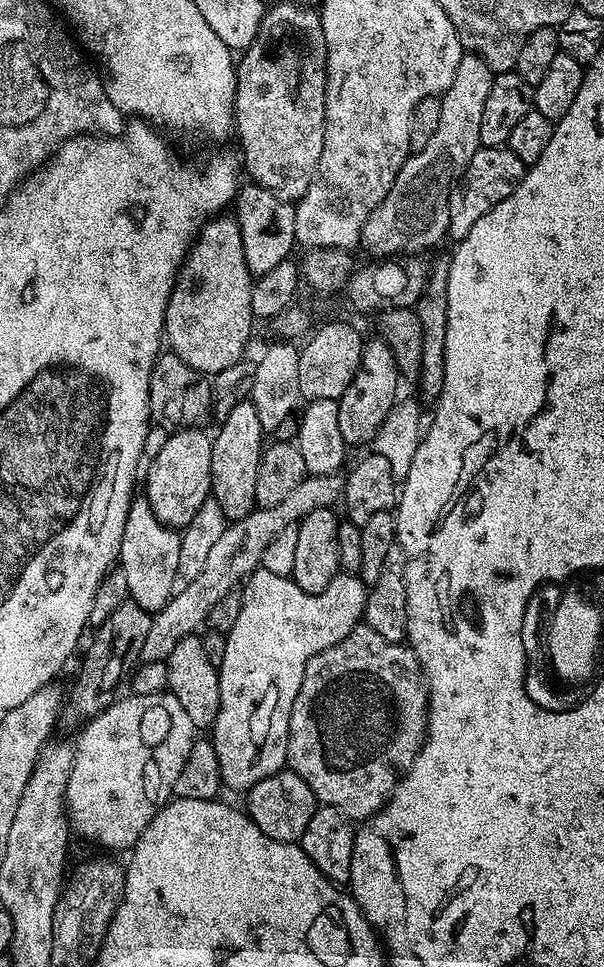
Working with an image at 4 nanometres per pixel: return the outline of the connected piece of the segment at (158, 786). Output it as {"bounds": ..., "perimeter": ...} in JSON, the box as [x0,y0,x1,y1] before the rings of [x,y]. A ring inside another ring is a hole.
{"bounds":[64,690,198,850],"perimeter":[[[165,690],[158,694],[117,698],[105,712],[99,712],[79,729],[80,737],[75,737],[76,753],[74,766],[70,770],[70,782],[66,782],[64,807],[68,813],[71,831],[104,848],[124,848],[130,850],[138,842],[142,830],[160,809],[173,799],[172,787],[178,778],[190,746],[198,739],[195,722],[182,710],[182,702]]]}

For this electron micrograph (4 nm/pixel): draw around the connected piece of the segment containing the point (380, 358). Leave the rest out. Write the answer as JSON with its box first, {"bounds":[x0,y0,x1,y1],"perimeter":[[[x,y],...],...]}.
{"bounds":[338,338,401,446],"perimeter":[[[379,338],[369,339],[362,350],[358,370],[350,386],[346,386],[346,394],[340,396],[338,404],[339,429],[348,446],[354,446],[354,444],[368,446],[373,443],[379,427],[382,426],[382,422],[386,420],[387,414],[397,402],[396,387],[401,384],[401,375],[396,368],[390,346]]]}

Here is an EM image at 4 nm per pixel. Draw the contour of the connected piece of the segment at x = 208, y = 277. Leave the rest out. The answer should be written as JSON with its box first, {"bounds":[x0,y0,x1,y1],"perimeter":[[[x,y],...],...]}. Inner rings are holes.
{"bounds":[164,215,254,374],"perimeter":[[[235,215],[211,217],[196,233],[196,240],[180,266],[168,299],[164,340],[170,351],[198,374],[215,374],[226,370],[226,366],[241,363],[254,325],[250,310],[253,279],[242,246],[242,230]]]}

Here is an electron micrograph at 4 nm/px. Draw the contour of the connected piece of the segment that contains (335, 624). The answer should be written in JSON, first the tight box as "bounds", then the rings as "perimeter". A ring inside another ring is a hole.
{"bounds":[210,566,369,793],"perimeter":[[[262,566],[244,581],[240,592],[242,611],[224,637],[226,654],[218,667],[220,709],[210,729],[210,739],[218,754],[220,783],[225,789],[247,793],[249,788],[262,782],[262,778],[270,778],[270,774],[287,765],[290,714],[294,710],[294,698],[298,698],[302,686],[306,662],[310,662],[314,654],[342,642],[342,638],[361,623],[368,594],[369,589],[356,574],[336,576],[322,594],[306,594],[306,590],[299,588],[291,576],[270,574],[270,570]]]}

